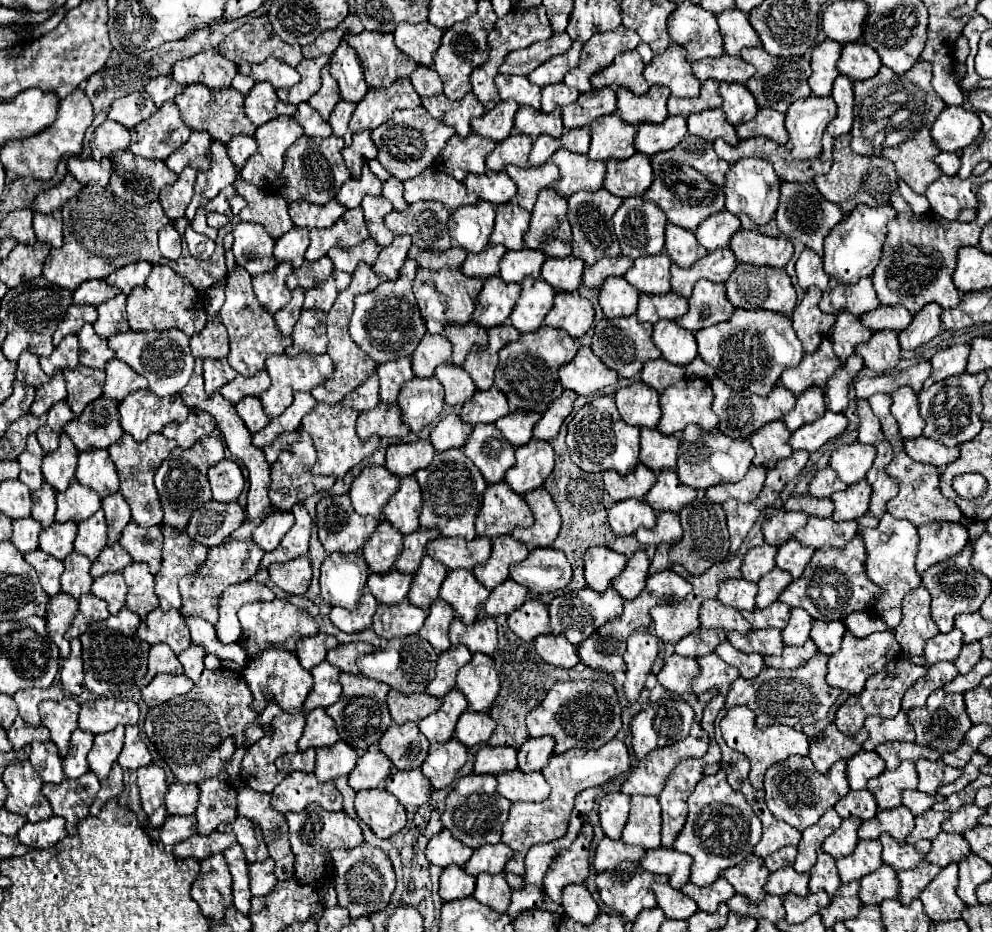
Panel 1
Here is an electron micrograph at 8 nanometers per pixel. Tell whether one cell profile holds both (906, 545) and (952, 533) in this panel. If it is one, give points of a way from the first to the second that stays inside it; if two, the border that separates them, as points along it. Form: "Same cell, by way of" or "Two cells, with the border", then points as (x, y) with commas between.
Two cells, with the border (917, 527), (919, 534), (919, 544), (917, 549), (915, 567), (918, 571), (918, 574), (921, 575)

